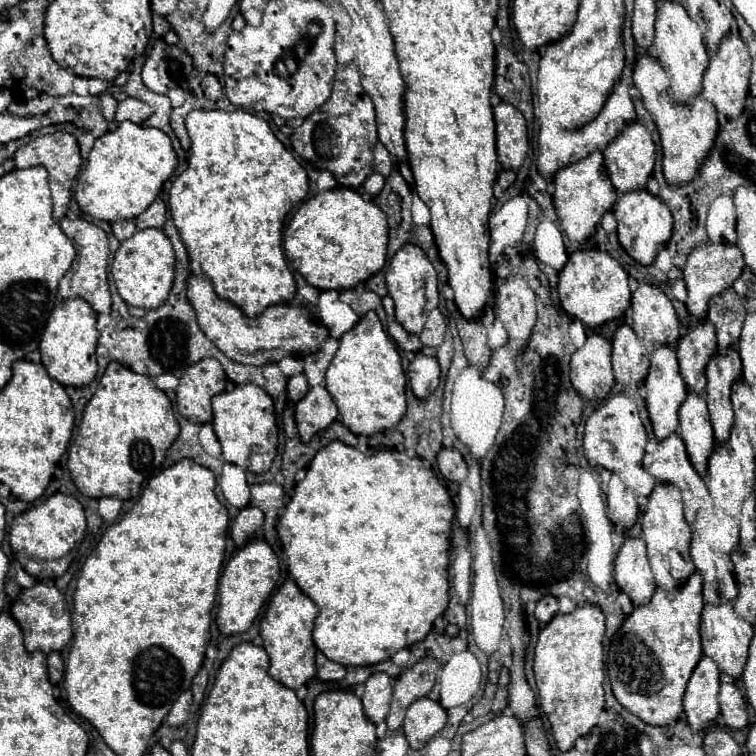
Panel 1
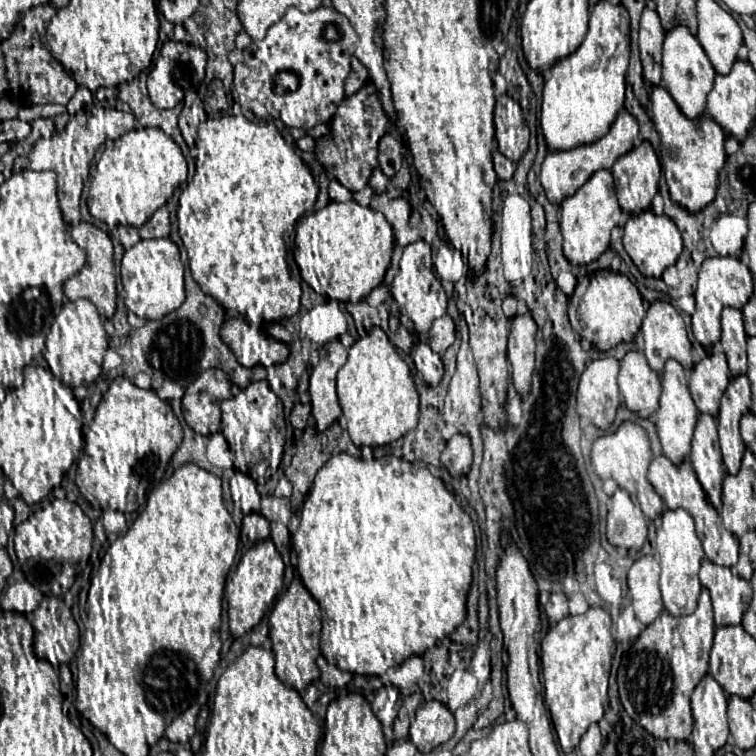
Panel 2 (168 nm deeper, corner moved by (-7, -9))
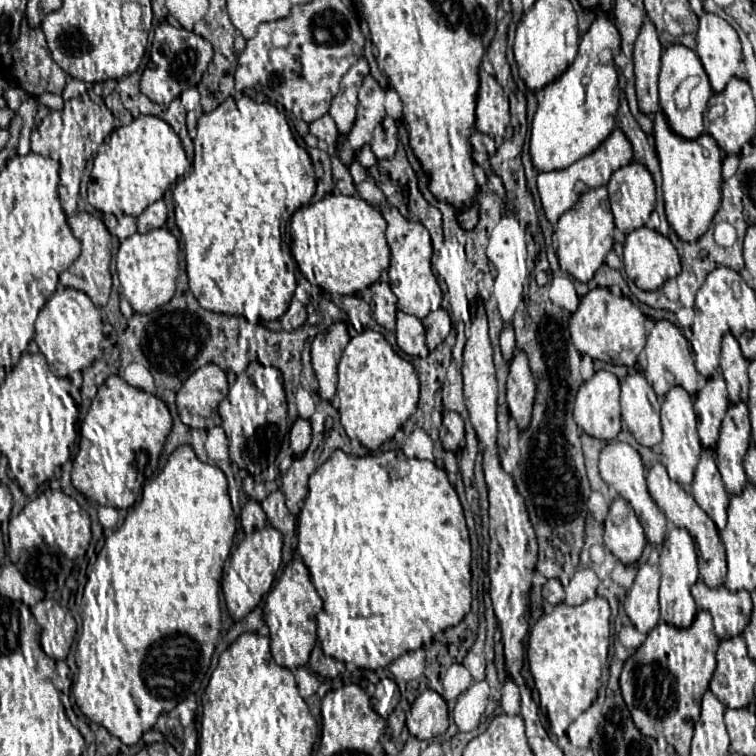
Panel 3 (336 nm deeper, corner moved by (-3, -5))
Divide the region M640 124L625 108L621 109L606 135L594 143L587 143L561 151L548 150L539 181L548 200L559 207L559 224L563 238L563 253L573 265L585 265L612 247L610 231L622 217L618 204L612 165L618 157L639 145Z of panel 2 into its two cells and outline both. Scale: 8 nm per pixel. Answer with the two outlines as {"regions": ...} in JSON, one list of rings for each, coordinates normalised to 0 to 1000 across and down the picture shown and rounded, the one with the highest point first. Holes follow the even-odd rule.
{"regions":[[[[827,143],[821,144],[813,160],[810,161],[804,176],[795,184],[791,184],[791,187],[766,192],[759,194],[759,197],[725,198],[718,216],[716,216],[717,224],[713,230],[713,239],[720,249],[721,258],[730,270],[741,272],[743,265],[762,255],[766,247],[775,242],[775,238],[783,229],[791,226],[791,224],[808,225],[817,208],[831,202],[841,192],[845,192],[847,188],[847,164],[844,157]]],[[[791,224],[762,255],[743,265],[739,278],[739,296],[745,315],[745,335],[758,351],[774,351],[794,340],[810,327],[807,306],[823,287],[824,276],[817,270],[812,234],[808,225]]]]}

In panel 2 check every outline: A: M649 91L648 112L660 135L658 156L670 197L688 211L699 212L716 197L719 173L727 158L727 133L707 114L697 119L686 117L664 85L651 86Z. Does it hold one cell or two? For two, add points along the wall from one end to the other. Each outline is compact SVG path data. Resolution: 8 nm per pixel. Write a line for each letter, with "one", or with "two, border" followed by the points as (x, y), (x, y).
A: one

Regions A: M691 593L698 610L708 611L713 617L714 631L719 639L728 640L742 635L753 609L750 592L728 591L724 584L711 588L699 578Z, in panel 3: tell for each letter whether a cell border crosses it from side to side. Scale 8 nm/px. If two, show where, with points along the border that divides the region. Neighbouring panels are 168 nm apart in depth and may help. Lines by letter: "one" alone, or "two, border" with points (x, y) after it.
A: one

